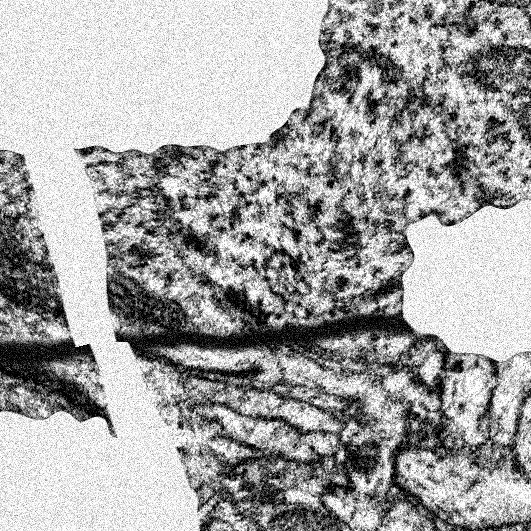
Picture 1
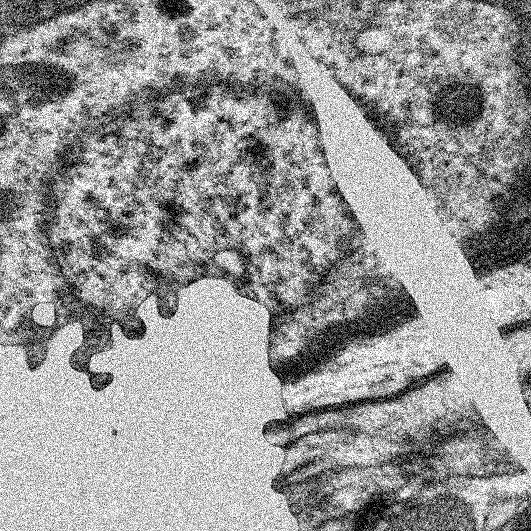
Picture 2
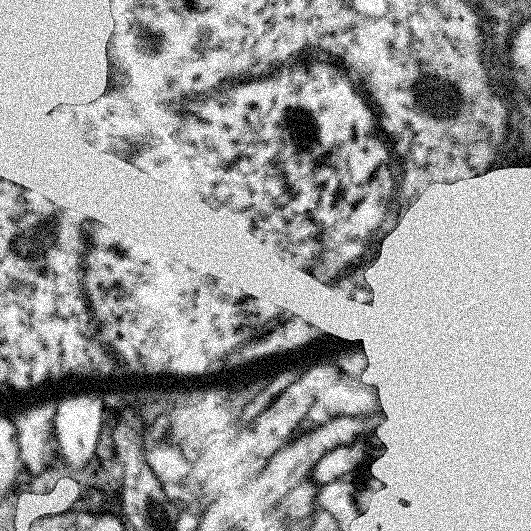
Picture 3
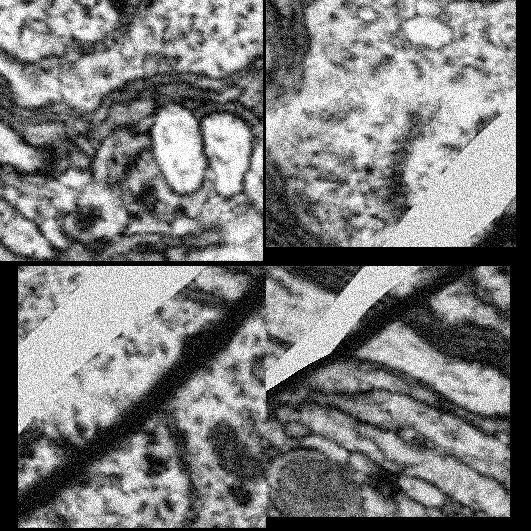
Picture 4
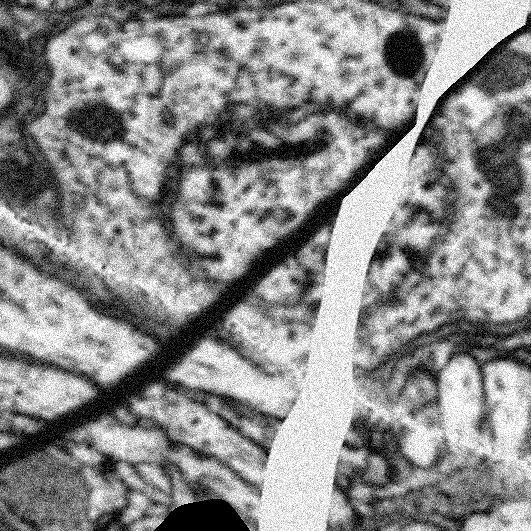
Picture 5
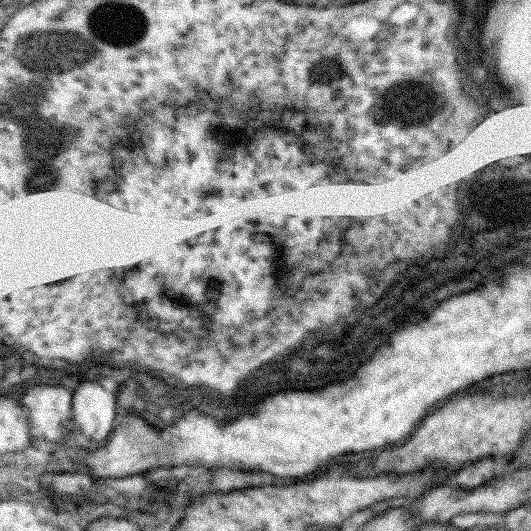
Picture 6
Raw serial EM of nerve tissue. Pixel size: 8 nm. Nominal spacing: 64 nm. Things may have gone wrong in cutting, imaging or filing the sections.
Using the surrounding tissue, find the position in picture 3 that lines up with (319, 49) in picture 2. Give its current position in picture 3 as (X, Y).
(322, 6)

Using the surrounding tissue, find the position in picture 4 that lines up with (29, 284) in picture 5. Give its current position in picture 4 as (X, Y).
(280, 281)

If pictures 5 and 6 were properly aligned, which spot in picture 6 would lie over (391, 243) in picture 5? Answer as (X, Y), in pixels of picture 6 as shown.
(160, 292)

